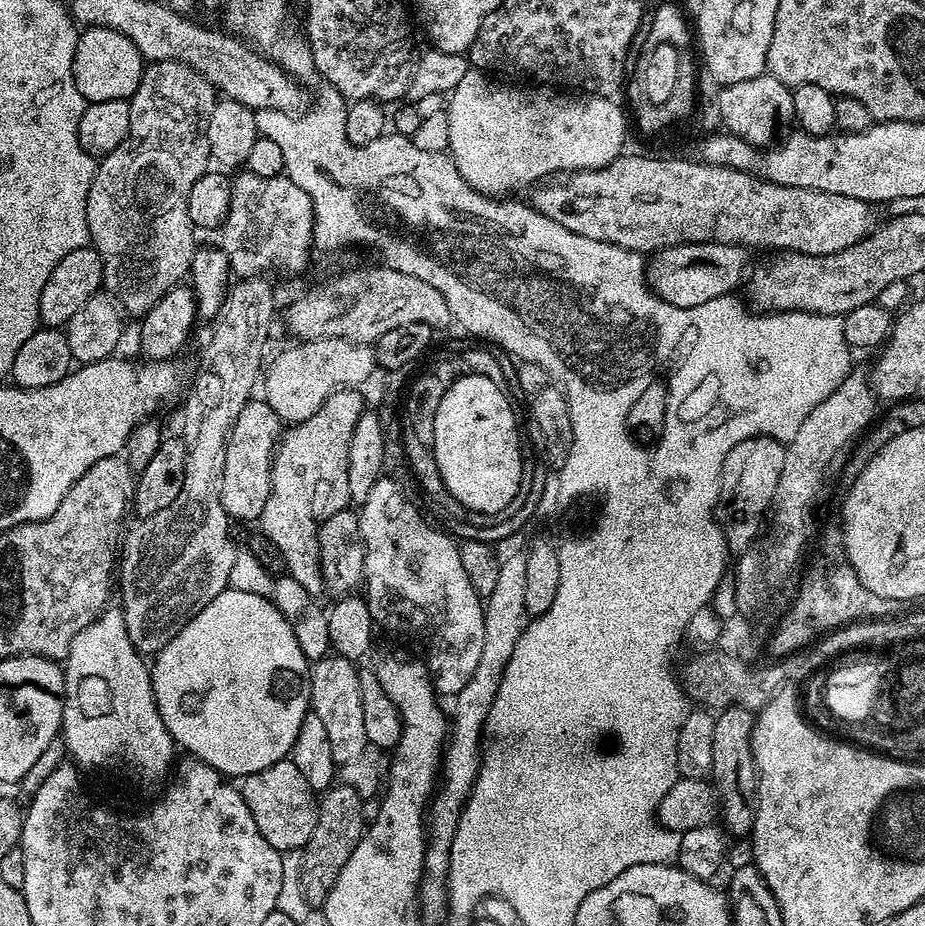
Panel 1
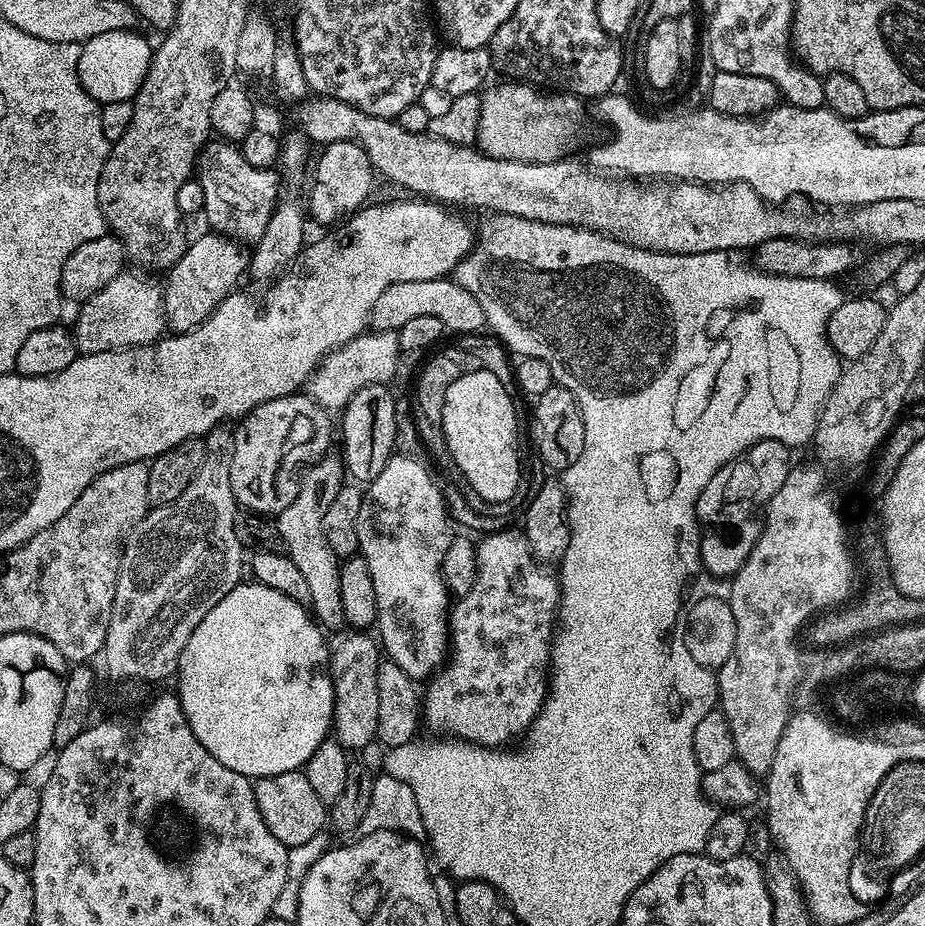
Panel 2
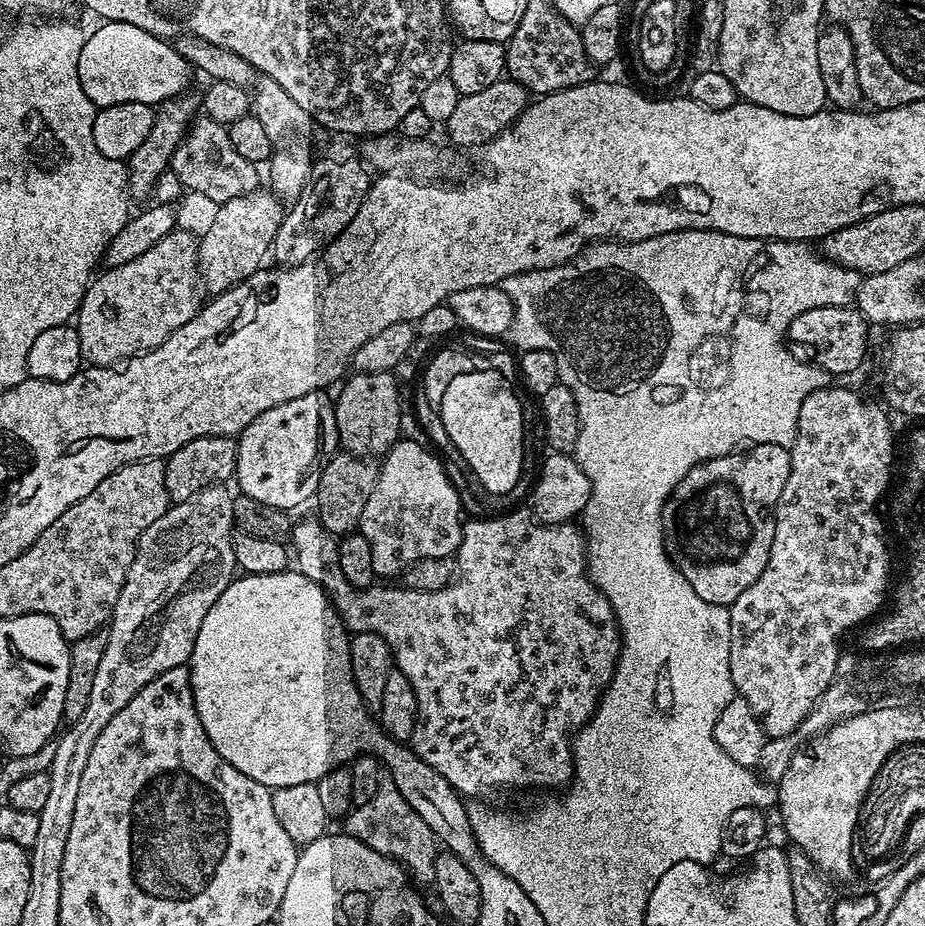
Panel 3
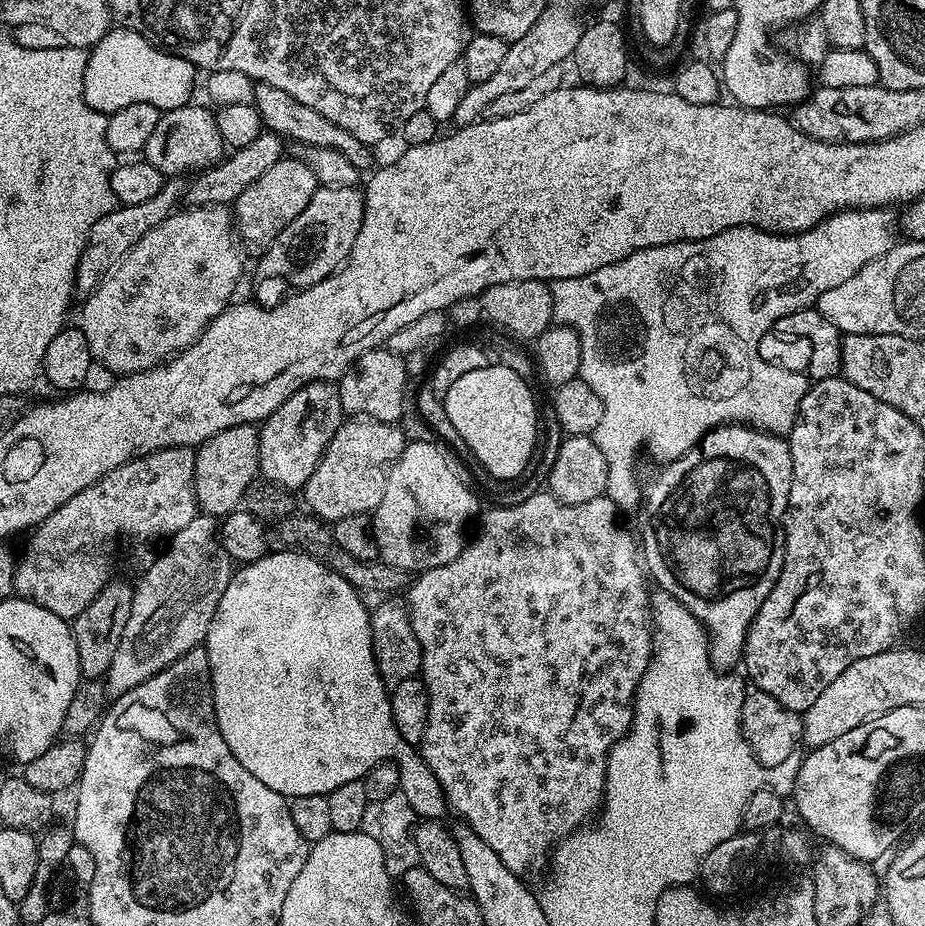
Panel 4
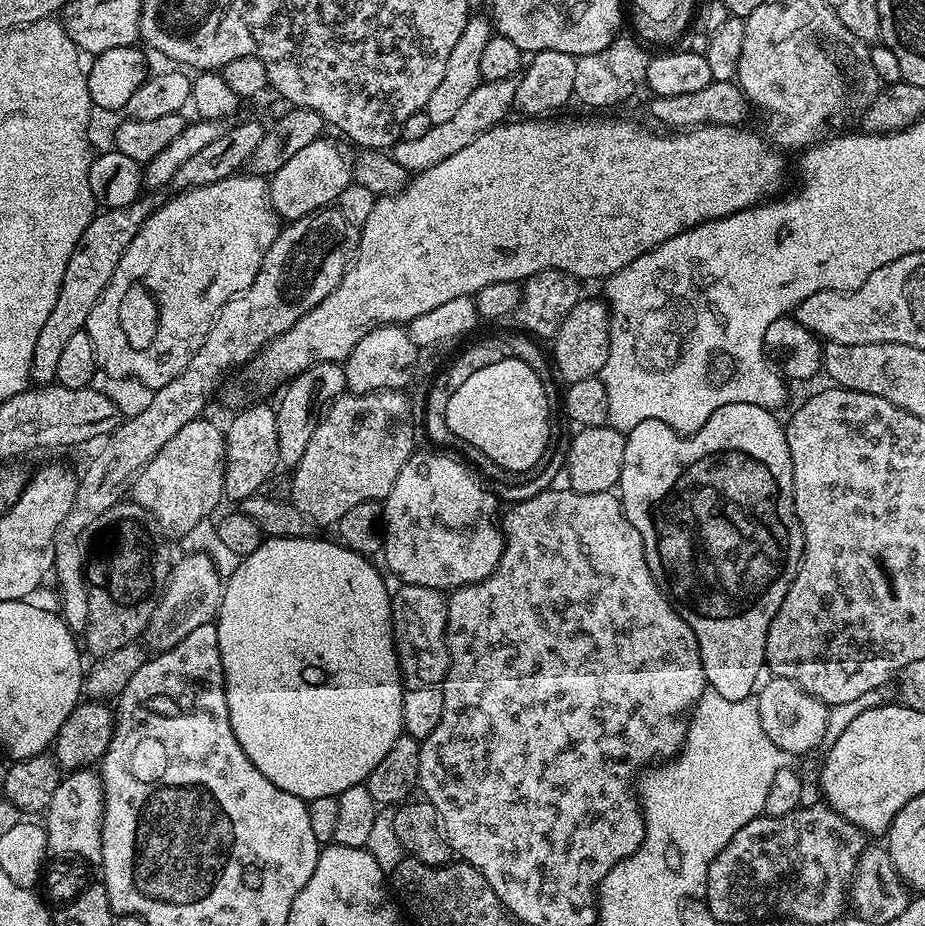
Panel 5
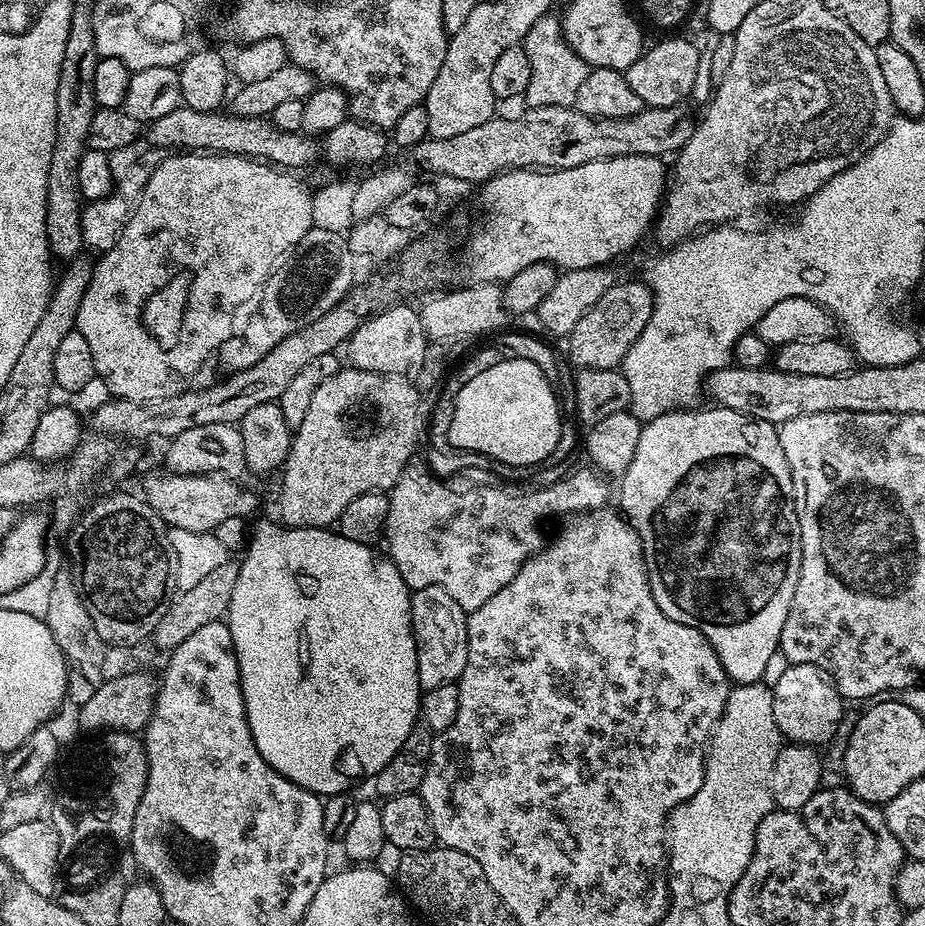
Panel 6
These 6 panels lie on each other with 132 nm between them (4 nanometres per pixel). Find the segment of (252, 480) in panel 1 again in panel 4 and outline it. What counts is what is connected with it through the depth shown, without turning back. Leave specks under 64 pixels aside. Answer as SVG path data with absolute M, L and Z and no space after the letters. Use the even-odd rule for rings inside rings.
M319 380L302 386L302 390L290 394L290 398L286 398L286 402L282 402L282 406L278 406L278 410L274 410L274 414L259 425L259 475L271 484L289 490L303 489L304 483L324 457L330 438L334 438L345 419L340 390L335 383Z

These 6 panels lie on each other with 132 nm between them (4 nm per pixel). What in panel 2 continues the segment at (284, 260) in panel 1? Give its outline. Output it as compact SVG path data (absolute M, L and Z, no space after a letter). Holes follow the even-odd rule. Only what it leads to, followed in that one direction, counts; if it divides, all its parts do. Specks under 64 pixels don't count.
M216 138L200 150L198 181L204 199L202 216L208 219L213 233L229 236L244 246L255 245L266 234L278 199L278 176L273 169L250 166L235 143Z

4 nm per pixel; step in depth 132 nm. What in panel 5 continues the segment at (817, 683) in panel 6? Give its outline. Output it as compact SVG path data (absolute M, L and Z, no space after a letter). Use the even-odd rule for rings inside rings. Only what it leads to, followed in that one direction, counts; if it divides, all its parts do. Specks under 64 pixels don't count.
M772 676L763 684L764 681L759 685L755 702L766 738L770 738L774 746L788 752L793 758L800 758L803 752L808 752L811 748L819 749L826 732L829 705L814 699L810 694L806 694L806 690L802 690L802 686L781 676Z

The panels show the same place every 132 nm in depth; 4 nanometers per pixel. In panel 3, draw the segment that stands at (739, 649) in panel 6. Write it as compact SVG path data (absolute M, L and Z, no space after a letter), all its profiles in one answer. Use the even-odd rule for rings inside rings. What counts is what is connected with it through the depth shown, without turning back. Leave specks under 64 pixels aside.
M754 444L747 450L737 450L728 456L719 456L713 460L707 460L698 466L694 466L694 470L690 470L690 474L686 474L686 478L682 478L682 482L678 482L678 486L674 489L672 495L664 501L662 513L664 517L664 546L668 550L672 563L679 568L680 573L686 578L686 582L690 582L690 586L694 586L694 594L698 594L698 598L702 598L711 604L731 606L738 598L738 594L742 594L742 590L746 590L746 586L754 586L754 582L758 582L758 574L762 574L762 570L766 570L766 562L770 558L770 546L774 542L776 503L782 494L782 486L786 486L786 478L790 478L791 457L791 451L782 446Z

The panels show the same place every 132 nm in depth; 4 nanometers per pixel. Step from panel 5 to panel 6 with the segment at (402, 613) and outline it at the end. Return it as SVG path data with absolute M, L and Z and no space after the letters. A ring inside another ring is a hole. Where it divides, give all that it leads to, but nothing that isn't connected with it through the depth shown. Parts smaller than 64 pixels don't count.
M426 586L412 592L410 602L412 633L418 654L418 682L421 689L456 684L468 661L468 617L438 586Z

